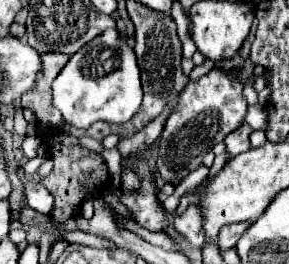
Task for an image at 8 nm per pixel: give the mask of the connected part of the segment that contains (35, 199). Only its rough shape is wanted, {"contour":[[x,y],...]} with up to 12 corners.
{"contour":[[25,181],[25,199],[31,209],[49,215],[53,195],[33,181]]}

